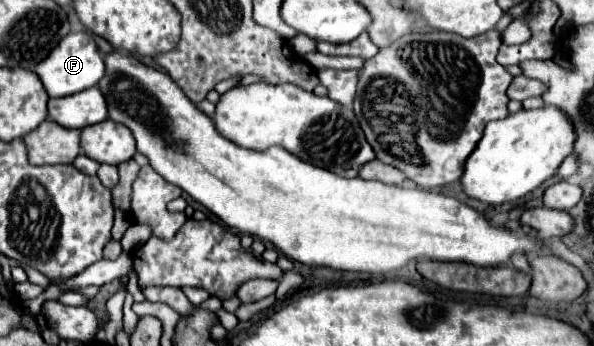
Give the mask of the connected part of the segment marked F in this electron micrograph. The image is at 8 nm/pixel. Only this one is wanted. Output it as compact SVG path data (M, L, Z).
M77 32L67 34L61 40L61 46L57 46L57 50L53 50L53 54L49 54L49 58L41 62L41 66L35 66L35 72L39 74L49 98L61 98L95 86L105 74L105 64L97 52L93 36L89 36L87 32Z

